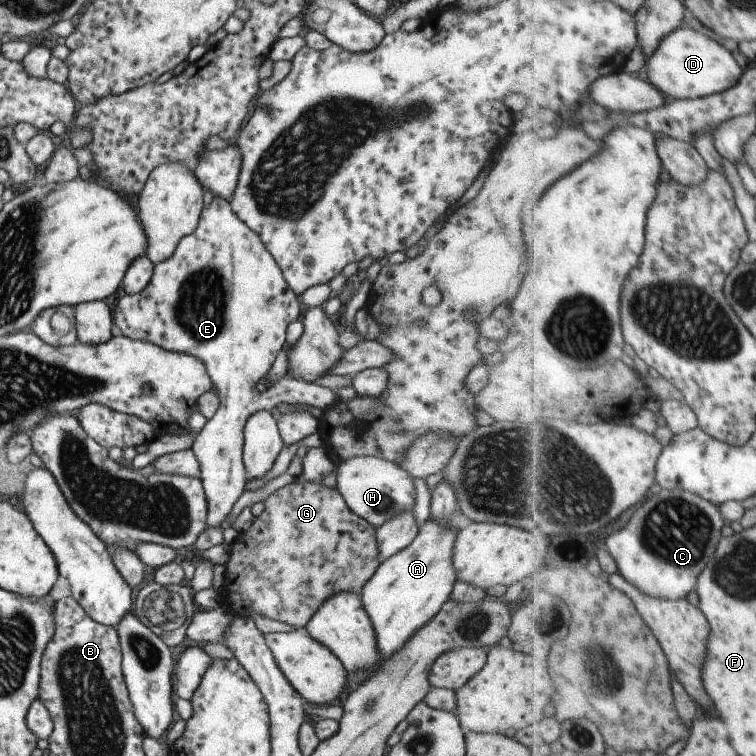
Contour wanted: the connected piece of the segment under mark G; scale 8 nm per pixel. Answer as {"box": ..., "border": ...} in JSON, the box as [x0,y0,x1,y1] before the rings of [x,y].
{"box":[218,477,383,629],"border":[[[300,477],[270,494],[263,504],[262,514],[256,517],[248,530],[241,531],[236,537],[225,564],[225,584],[218,593],[220,604],[231,615],[252,618],[252,613],[260,616],[272,614],[272,619],[276,619],[276,612],[284,612],[284,618],[290,616],[292,622],[298,618],[297,628],[304,629],[308,620],[318,614],[322,602],[330,596],[338,592],[362,594],[366,582],[370,582],[383,563],[378,554],[377,529],[354,514],[336,488]]]}

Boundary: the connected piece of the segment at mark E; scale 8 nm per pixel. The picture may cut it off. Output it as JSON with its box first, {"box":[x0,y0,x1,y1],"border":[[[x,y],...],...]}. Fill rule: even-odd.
{"box":[112,197,341,529],"border":[[[214,197],[212,202],[202,209],[194,232],[178,242],[170,258],[154,266],[152,278],[146,288],[138,294],[119,297],[112,307],[114,323],[122,332],[122,336],[198,358],[206,366],[206,372],[213,382],[213,389],[220,401],[219,408],[195,435],[191,446],[200,464],[199,479],[208,502],[206,529],[221,528],[232,506],[245,490],[248,474],[243,460],[243,430],[246,420],[252,414],[260,410],[271,411],[279,403],[304,404],[325,409],[341,401],[340,396],[333,390],[295,378],[282,377],[262,393],[256,388],[260,378],[270,372],[286,340],[287,326],[300,318],[305,309],[299,301],[299,295],[290,290],[282,270],[270,251],[266,250],[260,236],[234,214],[229,200]]]}

